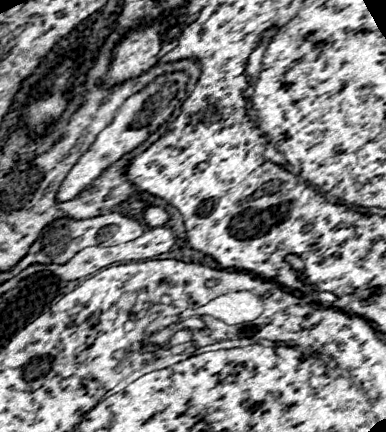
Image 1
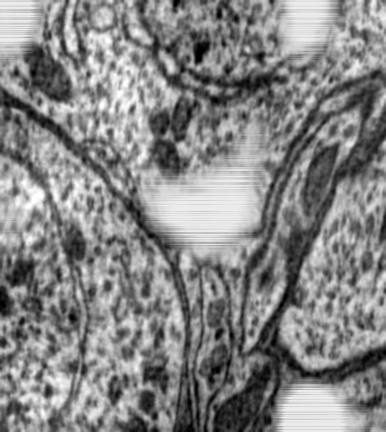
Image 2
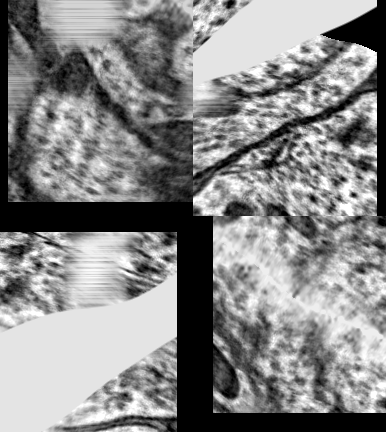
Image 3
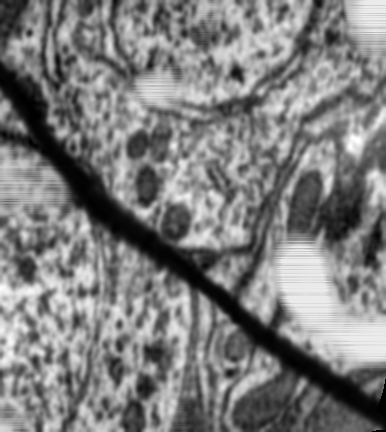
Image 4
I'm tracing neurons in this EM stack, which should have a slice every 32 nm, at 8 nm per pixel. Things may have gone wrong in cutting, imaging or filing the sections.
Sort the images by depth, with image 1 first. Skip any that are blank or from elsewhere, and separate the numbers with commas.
1, 3, 4, 2

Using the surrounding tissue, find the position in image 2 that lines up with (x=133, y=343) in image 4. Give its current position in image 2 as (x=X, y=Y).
(x=130, y=361)

